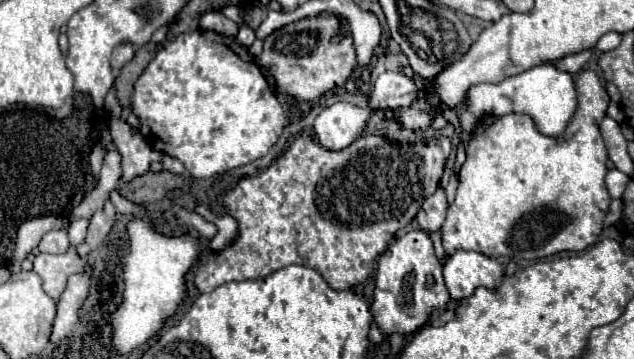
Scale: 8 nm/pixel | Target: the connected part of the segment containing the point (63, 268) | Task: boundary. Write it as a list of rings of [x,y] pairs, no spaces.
[[[74,240],[70,244],[68,252],[38,254],[34,258],[34,272],[42,278],[44,292],[54,300],[60,300],[62,292],[66,290],[68,278],[72,274],[84,272],[84,268],[86,268],[86,260],[76,252],[76,242]]]

